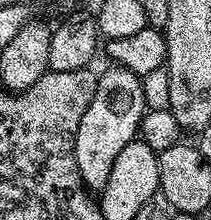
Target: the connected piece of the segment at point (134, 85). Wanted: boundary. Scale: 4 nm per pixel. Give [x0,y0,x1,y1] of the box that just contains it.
[75,67,146,194]

